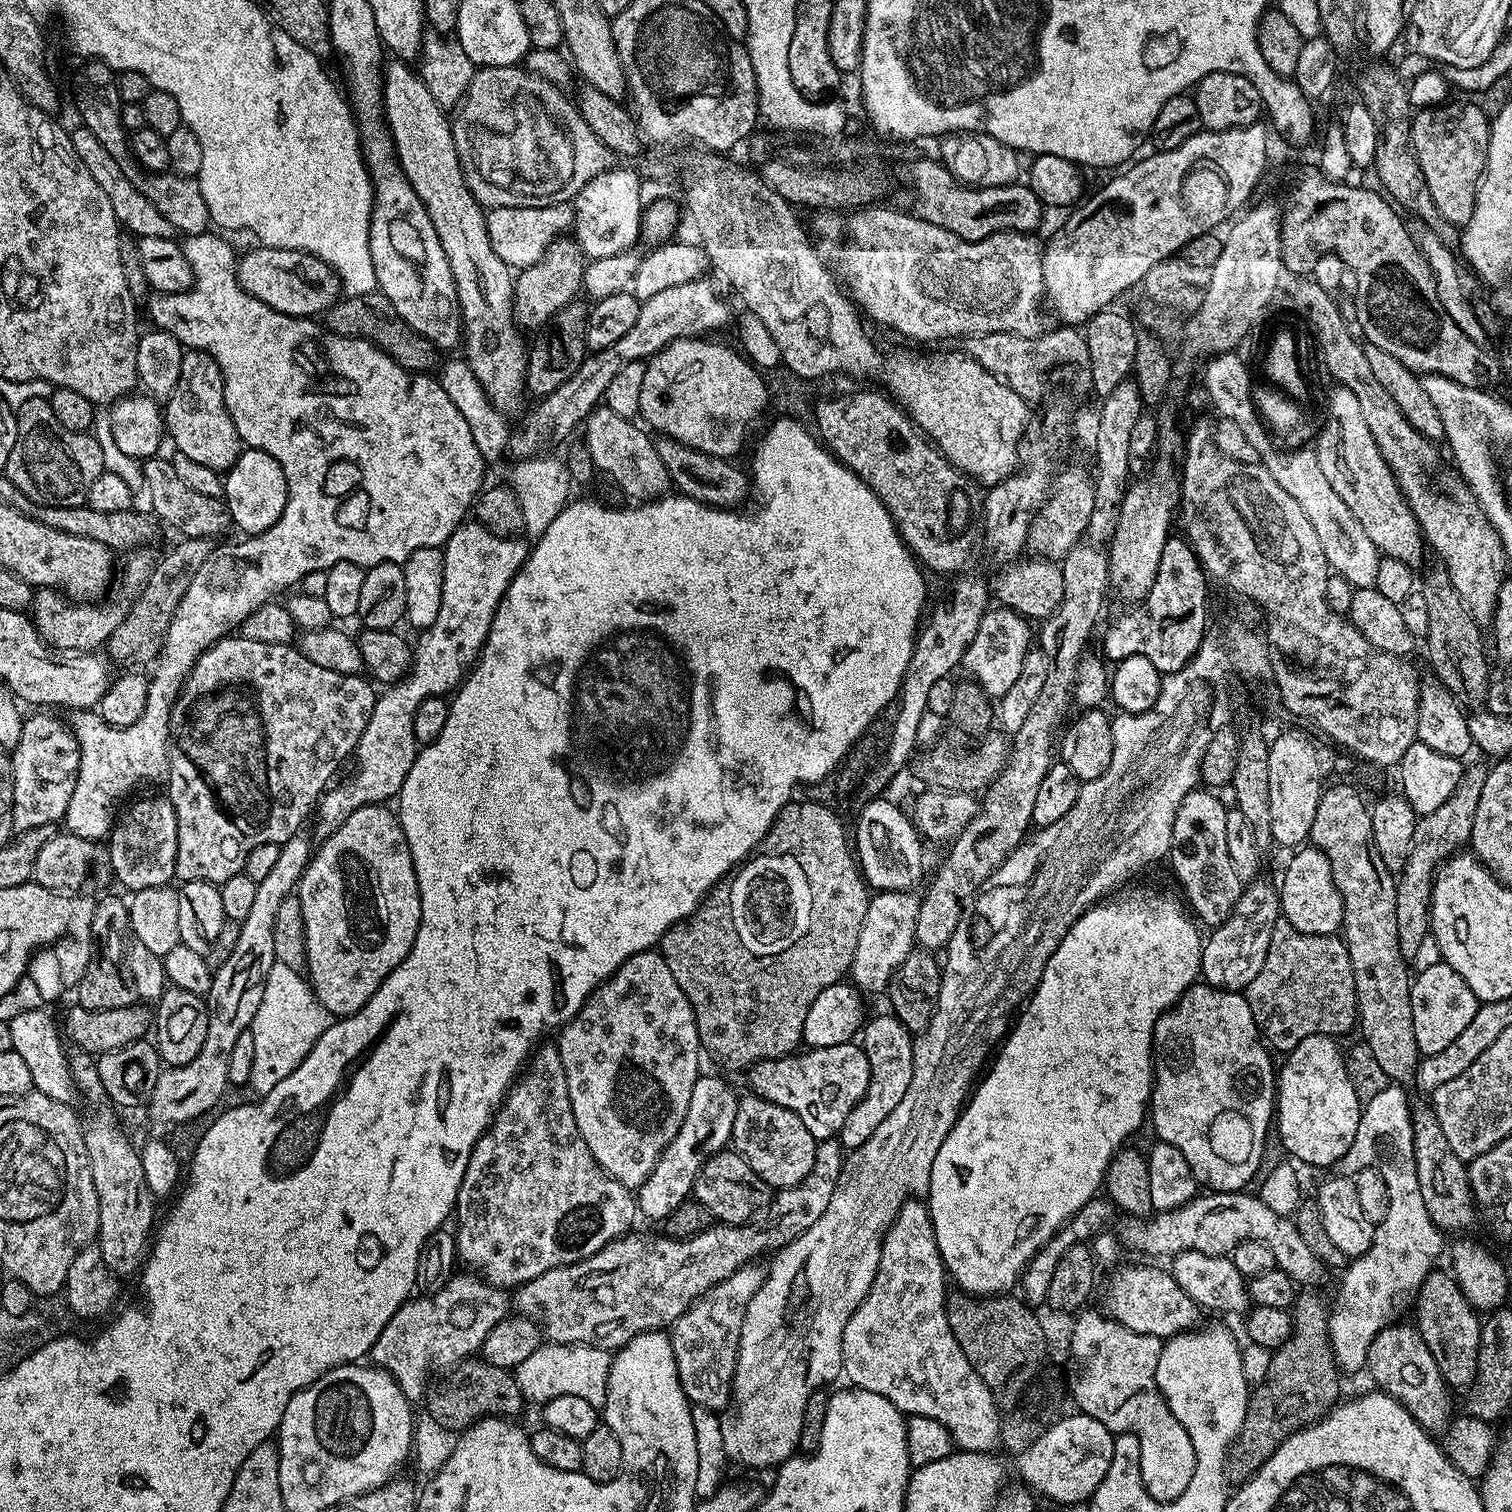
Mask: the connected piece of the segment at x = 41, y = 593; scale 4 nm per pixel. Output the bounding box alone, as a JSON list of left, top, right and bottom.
[30,588,124,654]

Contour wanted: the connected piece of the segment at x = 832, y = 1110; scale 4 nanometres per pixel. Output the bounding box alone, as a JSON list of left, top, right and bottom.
[747,1042,870,1142]

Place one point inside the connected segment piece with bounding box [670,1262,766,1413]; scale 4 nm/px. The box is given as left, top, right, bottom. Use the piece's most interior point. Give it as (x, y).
(705, 1338)

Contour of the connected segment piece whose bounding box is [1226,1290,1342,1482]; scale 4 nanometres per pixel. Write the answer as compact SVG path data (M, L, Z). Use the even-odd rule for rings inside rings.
M1312 1290L1301 1291L1297 1295L1295 1304L1290 1309L1290 1319L1292 1322L1292 1335L1288 1337L1283 1346L1272 1352L1270 1370L1266 1374L1266 1378L1262 1383L1251 1389L1246 1418L1242 1422L1240 1432L1236 1435L1235 1442L1228 1449L1226 1471L1229 1477L1236 1479L1237 1476L1237 1481L1240 1482L1255 1474L1264 1464L1264 1461L1272 1457L1276 1447L1287 1436L1293 1436L1301 1428L1309 1428L1317 1420L1327 1416L1341 1399L1340 1379L1342 1379L1342 1376L1336 1367L1336 1361L1332 1354L1330 1315L1328 1316L1328 1308L1324 1305L1323 1298L1315 1296Z

